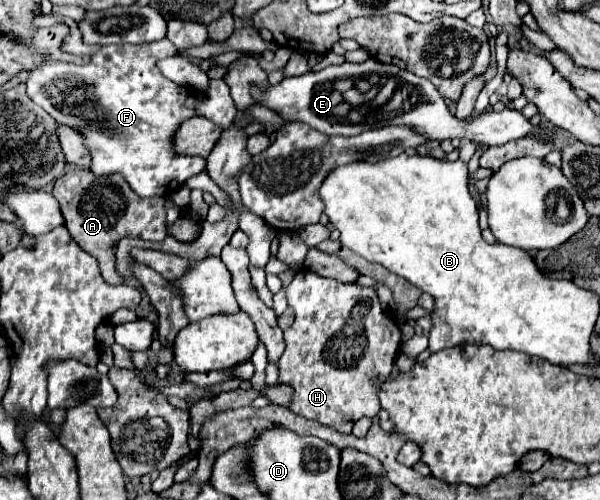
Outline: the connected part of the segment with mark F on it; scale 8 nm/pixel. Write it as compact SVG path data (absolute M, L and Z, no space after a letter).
M163 37L161 41L155 43L107 45L101 47L95 55L91 55L87 65L45 61L43 65L35 67L27 79L27 95L31 97L31 101L43 107L59 125L71 127L77 133L81 133L85 147L91 153L91 171L95 175L121 173L131 185L131 189L139 193L139 197L163 195L175 189L177 185L183 185L189 177L206 172L207 160L203 157L179 155L173 149L173 137L185 119L191 119L195 115L205 117L205 97L225 97L227 89L227 83L223 79L209 79L207 89L193 91L189 87L175 85L173 81L163 77L155 63L171 55L169 43L171 41Z

